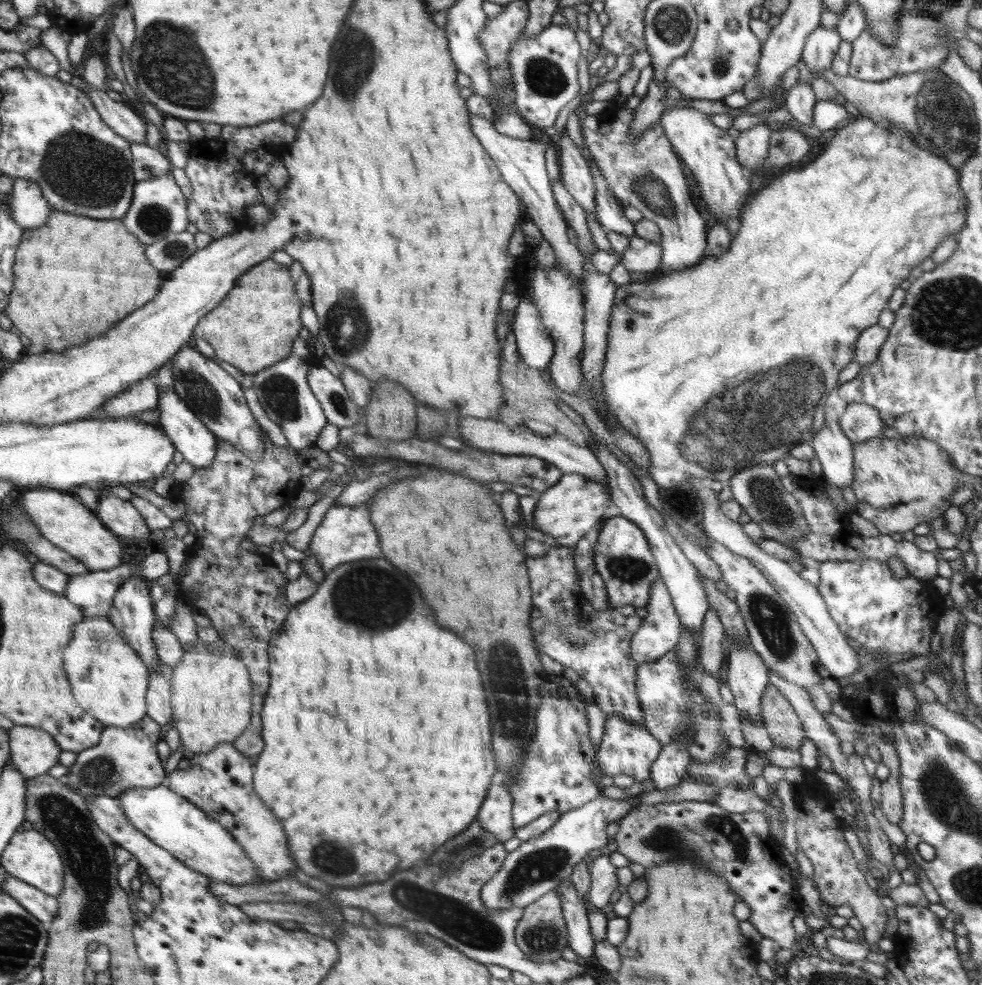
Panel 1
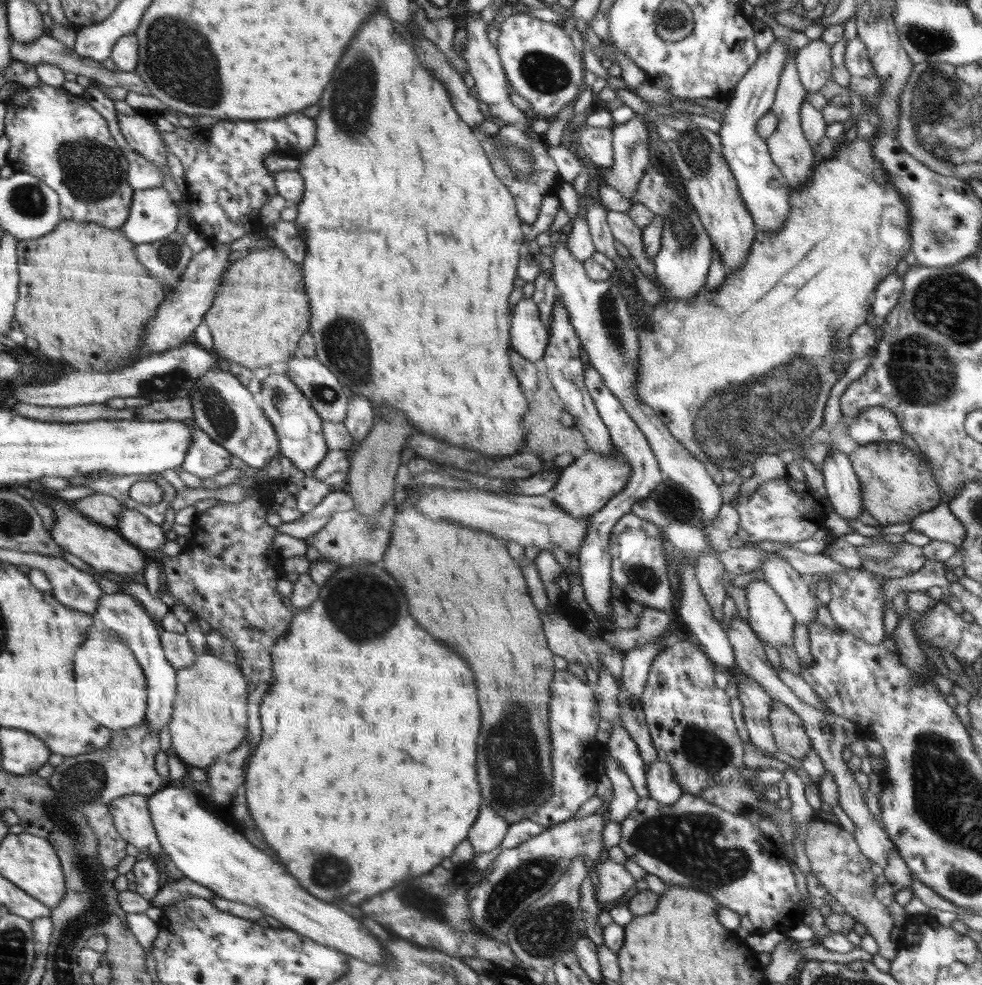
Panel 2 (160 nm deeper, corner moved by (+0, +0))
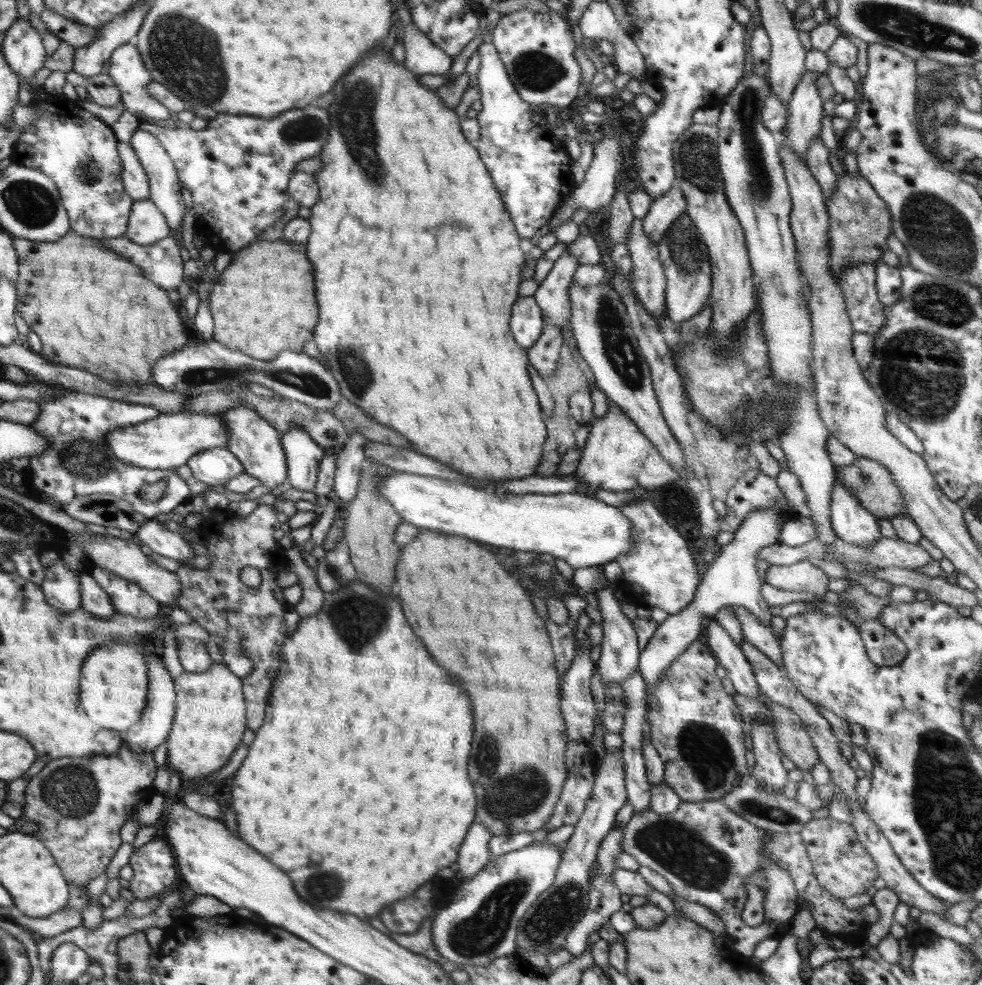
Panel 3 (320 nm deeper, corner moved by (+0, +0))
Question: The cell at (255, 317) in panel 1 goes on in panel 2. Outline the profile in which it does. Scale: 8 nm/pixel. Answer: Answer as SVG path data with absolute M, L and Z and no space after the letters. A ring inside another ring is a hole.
M278 247L254 249L244 258L230 264L217 288L213 306L204 316L204 324L207 324L212 334L213 350L228 362L236 362L257 372L283 365L296 352L300 336L308 330L308 324L312 323L308 297L304 271L298 263L289 259L286 252Z

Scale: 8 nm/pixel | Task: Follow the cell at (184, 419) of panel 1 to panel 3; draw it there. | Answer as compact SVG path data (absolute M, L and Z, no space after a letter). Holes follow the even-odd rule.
M209 448L194 455L187 465L194 478L209 486L225 486L232 478L245 472L241 460L227 448Z

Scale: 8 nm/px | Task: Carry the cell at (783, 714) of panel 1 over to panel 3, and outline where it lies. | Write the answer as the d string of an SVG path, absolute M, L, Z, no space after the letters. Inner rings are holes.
M773 703L772 714L775 738L781 751L801 770L812 770L818 763L819 754L806 732L802 720L788 708Z

